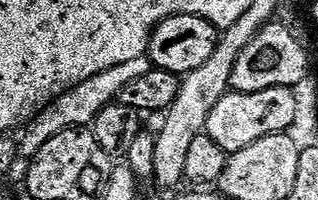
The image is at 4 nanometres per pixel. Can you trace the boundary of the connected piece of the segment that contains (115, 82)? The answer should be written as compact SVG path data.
M145 54L131 61L122 62L119 66L111 67L110 70L102 71L93 78L83 80L80 84L73 85L68 91L57 95L48 102L50 103L48 106L43 105L38 110L41 111L32 120L30 118L25 123L27 126L22 136L17 139L17 155L21 159L29 160L54 134L68 128L84 128L91 125L95 121L97 113L105 105L113 103L119 97L120 90L126 86L127 82L152 72L152 69L152 61Z

